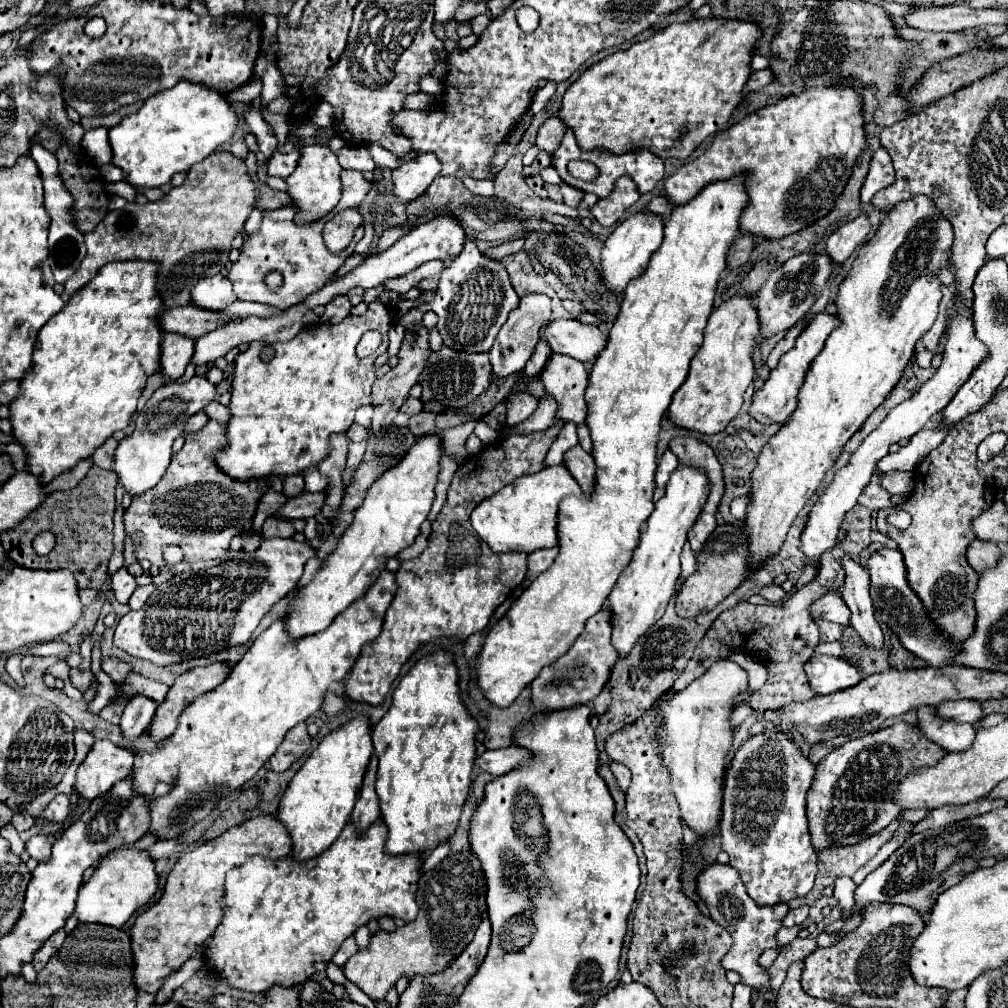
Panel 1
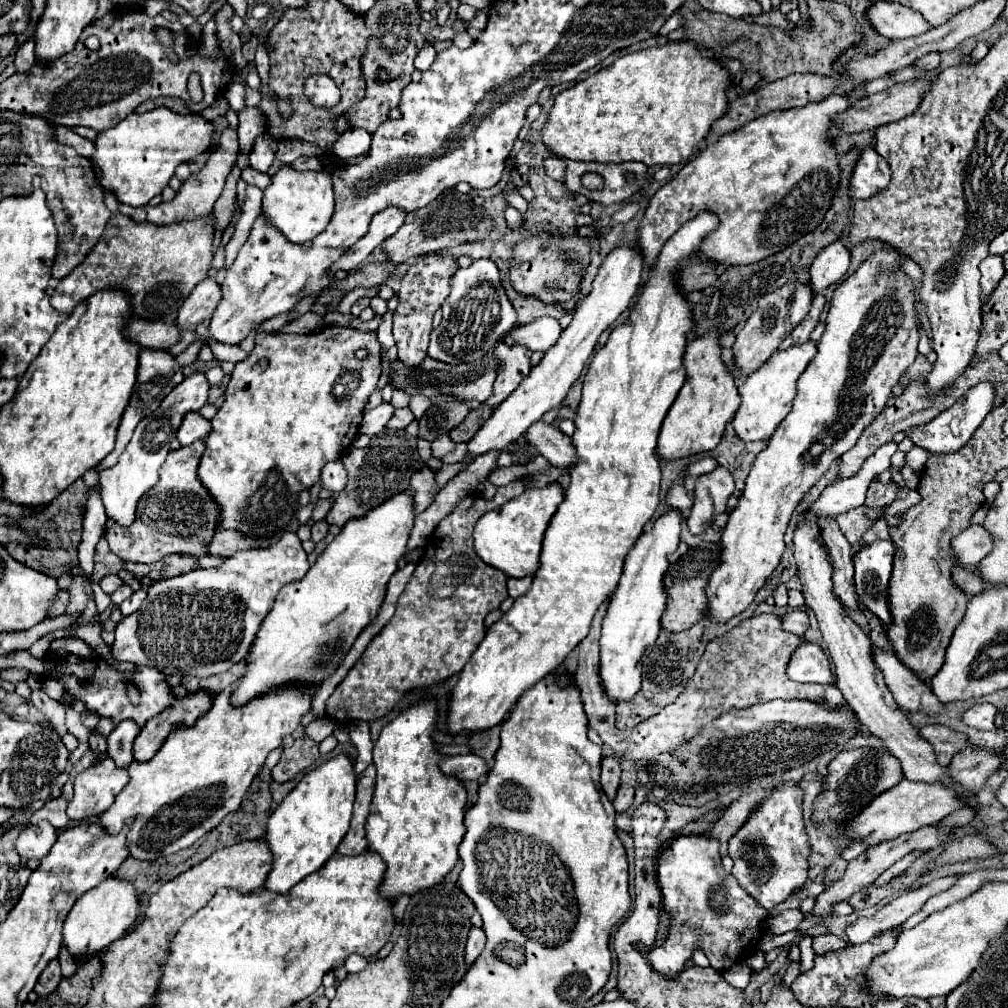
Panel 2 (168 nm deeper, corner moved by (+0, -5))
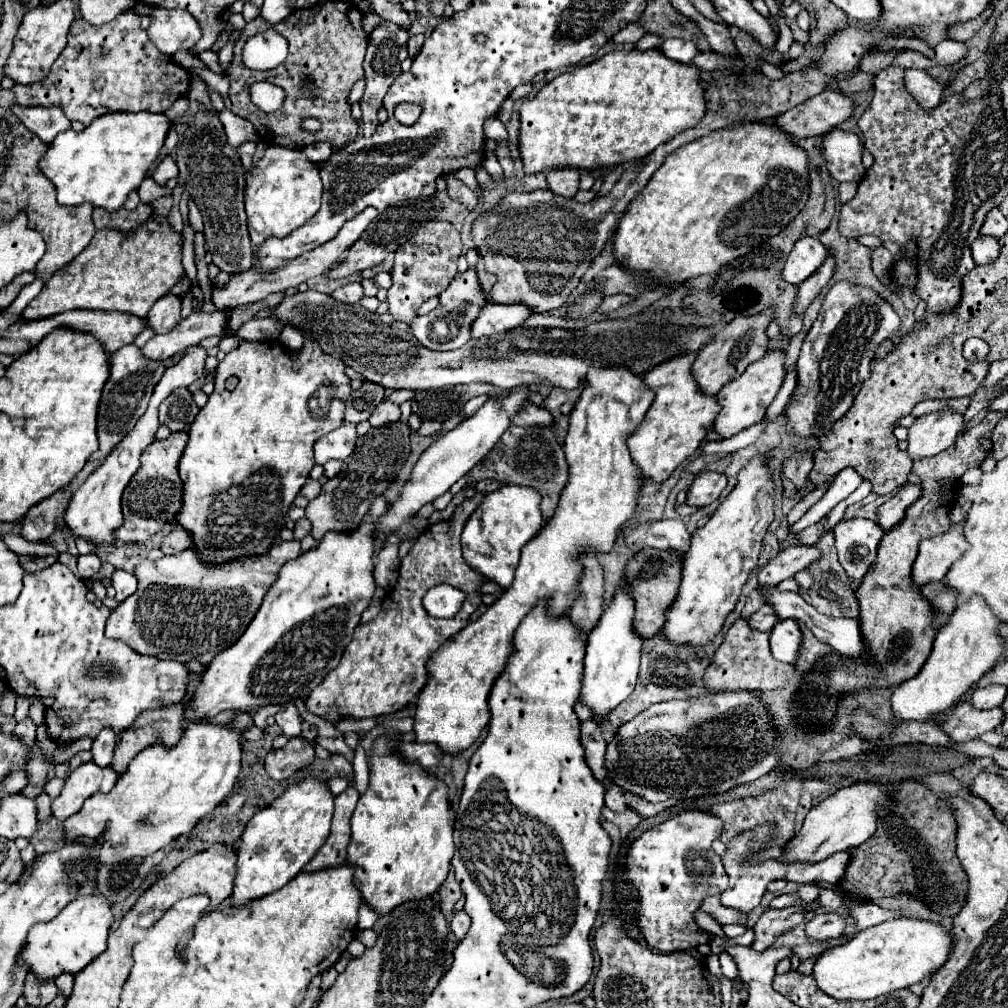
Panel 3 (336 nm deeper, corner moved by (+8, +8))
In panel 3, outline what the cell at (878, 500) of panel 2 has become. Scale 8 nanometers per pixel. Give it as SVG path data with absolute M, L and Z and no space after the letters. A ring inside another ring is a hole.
M826 517L818 523L805 528L798 534L789 533L786 540L780 543L779 551L791 546L814 545L822 536Z

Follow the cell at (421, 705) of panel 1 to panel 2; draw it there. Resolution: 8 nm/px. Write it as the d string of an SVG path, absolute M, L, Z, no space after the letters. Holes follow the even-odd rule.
M433 699L421 701L387 723L373 747L377 781L365 833L367 849L379 853L387 863L379 891L389 901L431 889L449 875L459 859L457 849L465 835L465 789L457 777L447 777L437 767L443 755L437 753L431 739L435 723Z

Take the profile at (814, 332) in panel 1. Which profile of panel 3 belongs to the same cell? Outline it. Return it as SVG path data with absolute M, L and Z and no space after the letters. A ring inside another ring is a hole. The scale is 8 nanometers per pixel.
M771 350L767 352L763 358L759 358L757 362L749 364L747 370L733 378L731 382L727 382L719 394L717 394L717 400L721 404L721 412L717 414L715 418L715 432L721 436L721 438L731 438L735 436L737 432L741 432L743 428L749 428L751 424L757 424L765 410L769 408L769 404L773 402L773 398L777 396L777 392L781 390L783 382L785 382L785 376L787 376L787 370L785 370L785 352L783 350Z

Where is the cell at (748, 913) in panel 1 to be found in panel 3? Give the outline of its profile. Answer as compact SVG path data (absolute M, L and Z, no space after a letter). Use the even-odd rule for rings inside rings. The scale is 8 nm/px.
M689 810L689 812L681 812L673 818L669 818L667 822L647 830L627 850L625 880L629 884L633 884L633 890L637 894L635 916L637 916L639 928L643 930L643 936L651 950L677 952L677 950L687 950L687 948L695 948L699 944L709 942L709 934L705 930L701 930L695 922L695 912L701 908L701 902L707 896L719 896L725 890L727 874L723 870L721 858L711 850L711 842L715 838L719 838L721 830L723 830L723 822L717 816Z

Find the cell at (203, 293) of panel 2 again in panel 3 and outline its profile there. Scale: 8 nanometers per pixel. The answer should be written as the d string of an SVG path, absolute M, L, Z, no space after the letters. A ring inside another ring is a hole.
M167 294L163 300L151 308L151 316L147 316L149 328L153 328L157 334L171 332L181 320L181 296Z

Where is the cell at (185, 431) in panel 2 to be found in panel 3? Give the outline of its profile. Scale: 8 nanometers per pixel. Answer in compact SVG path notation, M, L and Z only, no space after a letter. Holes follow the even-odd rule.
M185 390L181 394L173 394L173 396L167 396L167 400L163 400L163 404L159 406L159 420L161 424L169 426L171 432L189 430L197 412L199 412L199 406L193 402L191 392Z

